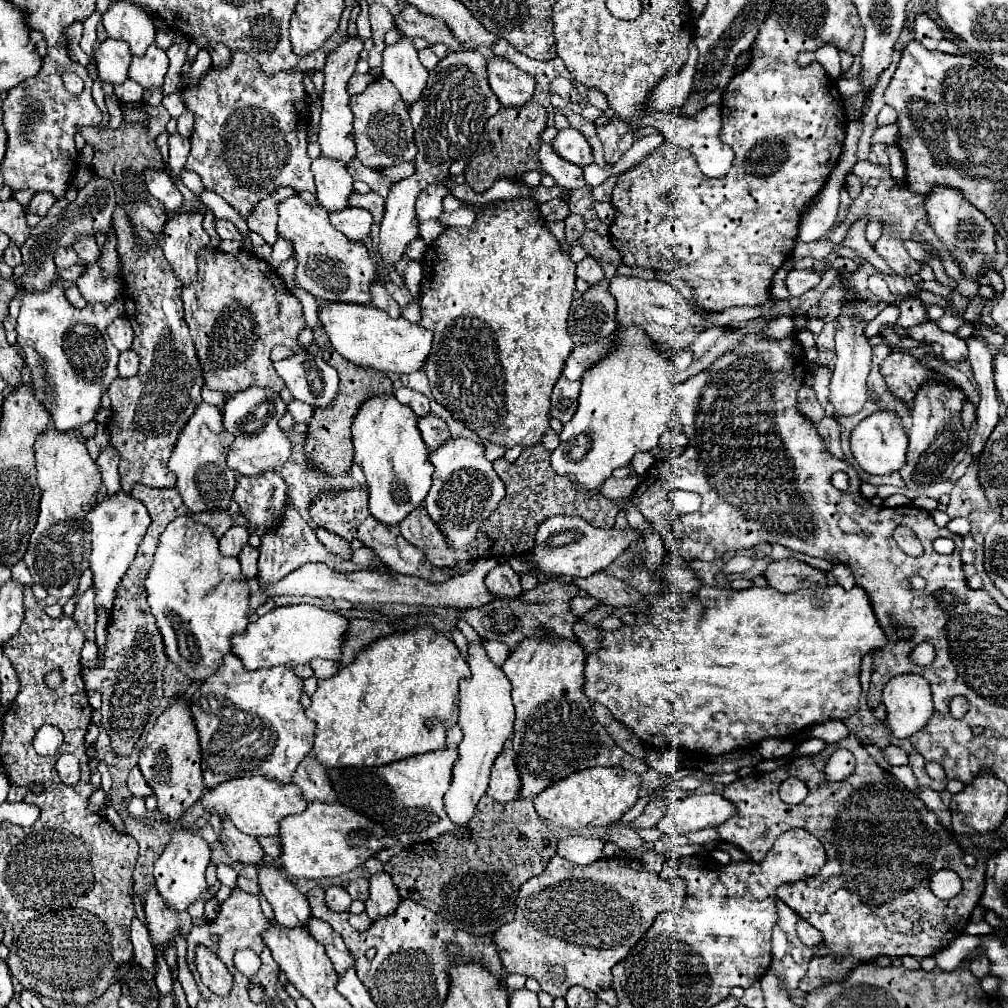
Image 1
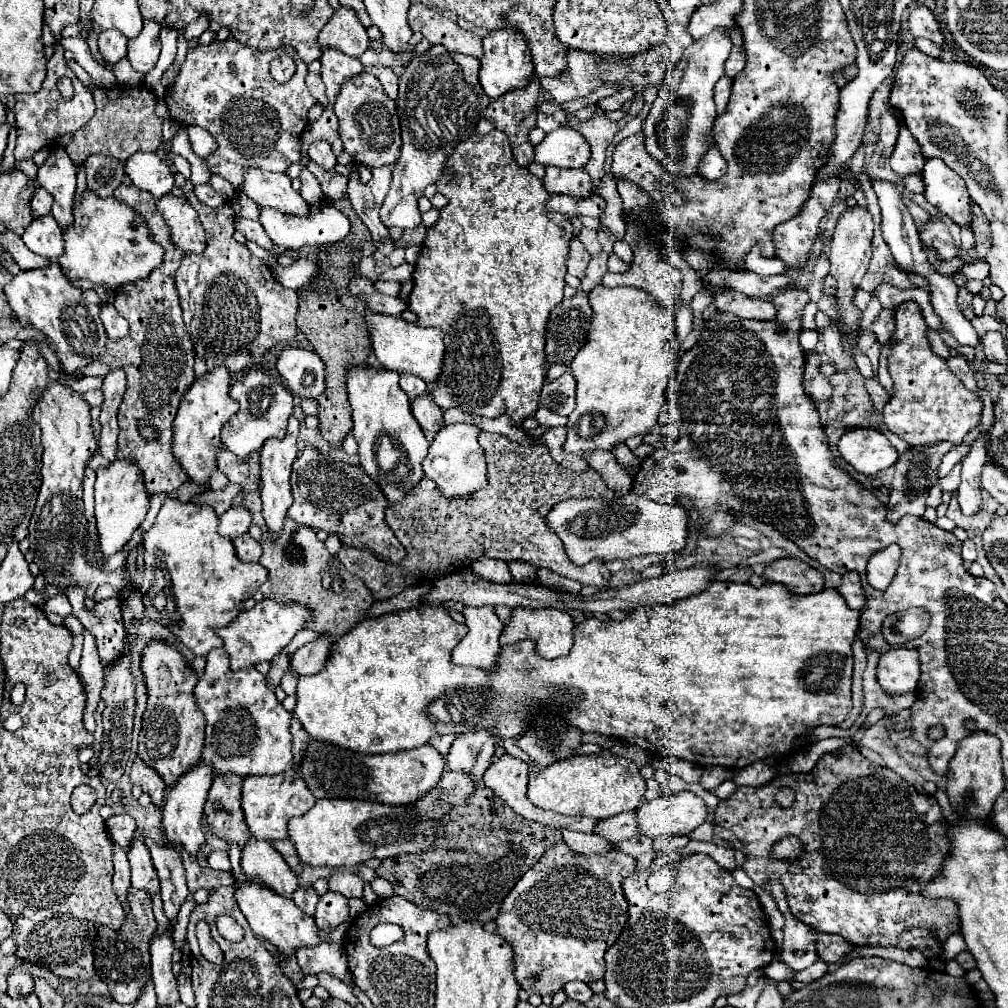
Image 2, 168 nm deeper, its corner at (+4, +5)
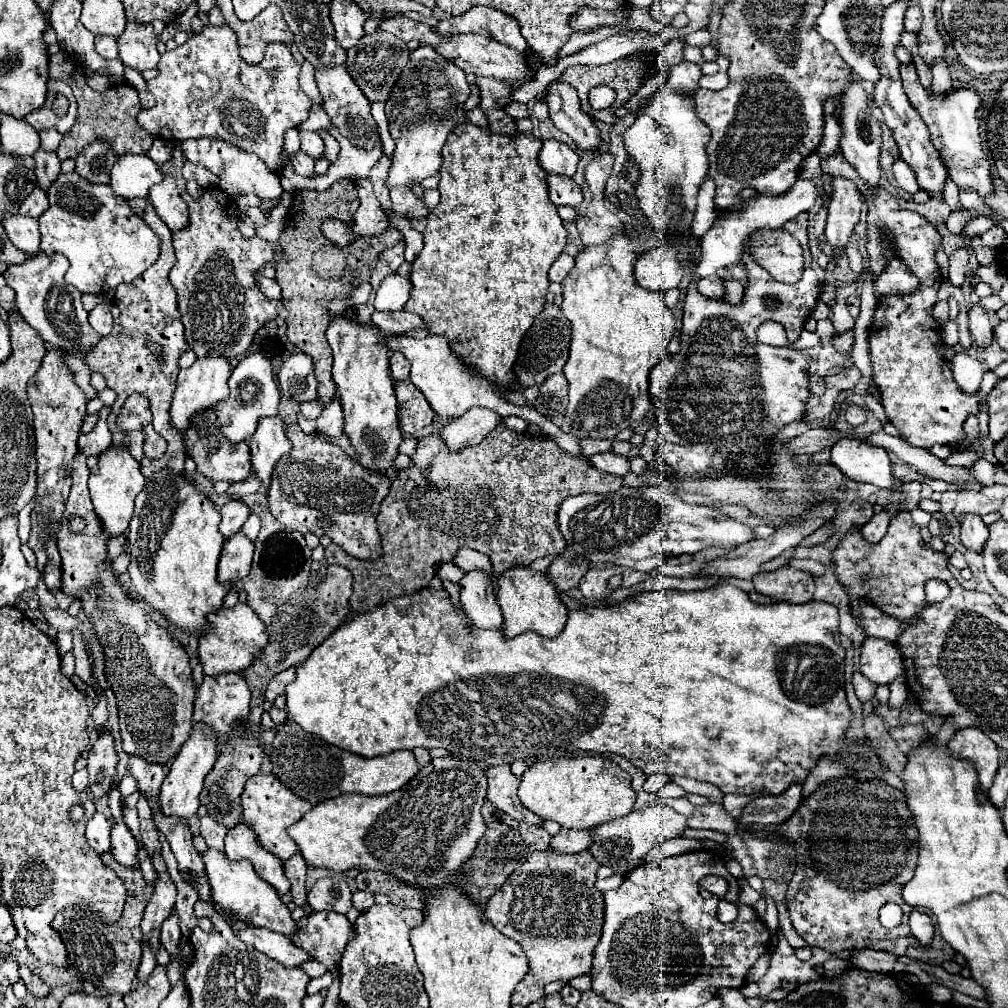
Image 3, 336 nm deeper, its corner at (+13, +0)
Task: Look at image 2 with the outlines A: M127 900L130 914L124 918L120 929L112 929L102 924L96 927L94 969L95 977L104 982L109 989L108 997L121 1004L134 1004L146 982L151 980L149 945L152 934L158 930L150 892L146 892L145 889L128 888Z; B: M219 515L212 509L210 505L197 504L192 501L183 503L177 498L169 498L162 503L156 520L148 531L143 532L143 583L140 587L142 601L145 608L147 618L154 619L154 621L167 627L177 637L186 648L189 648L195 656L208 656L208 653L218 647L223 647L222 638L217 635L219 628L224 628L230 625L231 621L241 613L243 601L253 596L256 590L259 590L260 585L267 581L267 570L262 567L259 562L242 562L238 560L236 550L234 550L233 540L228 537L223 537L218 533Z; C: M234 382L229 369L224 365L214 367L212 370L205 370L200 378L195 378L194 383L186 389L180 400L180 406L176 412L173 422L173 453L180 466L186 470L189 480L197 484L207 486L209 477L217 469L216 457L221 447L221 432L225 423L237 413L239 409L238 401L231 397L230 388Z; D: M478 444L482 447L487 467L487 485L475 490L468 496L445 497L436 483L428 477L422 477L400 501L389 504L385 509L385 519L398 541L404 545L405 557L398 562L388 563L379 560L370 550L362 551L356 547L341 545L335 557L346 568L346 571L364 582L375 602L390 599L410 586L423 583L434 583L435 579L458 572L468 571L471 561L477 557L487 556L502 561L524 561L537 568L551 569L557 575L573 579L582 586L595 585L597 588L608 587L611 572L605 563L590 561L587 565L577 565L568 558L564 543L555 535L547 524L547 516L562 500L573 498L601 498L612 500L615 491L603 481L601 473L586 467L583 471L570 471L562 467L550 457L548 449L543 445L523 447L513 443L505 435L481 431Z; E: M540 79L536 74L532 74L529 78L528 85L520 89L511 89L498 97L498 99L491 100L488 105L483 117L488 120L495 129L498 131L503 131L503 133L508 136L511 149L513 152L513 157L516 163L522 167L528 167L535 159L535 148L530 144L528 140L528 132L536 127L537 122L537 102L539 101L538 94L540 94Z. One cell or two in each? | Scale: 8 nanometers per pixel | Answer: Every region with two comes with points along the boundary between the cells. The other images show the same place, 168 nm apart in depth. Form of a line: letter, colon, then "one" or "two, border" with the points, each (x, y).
A: one
B: one
C: one
D: one
E: one

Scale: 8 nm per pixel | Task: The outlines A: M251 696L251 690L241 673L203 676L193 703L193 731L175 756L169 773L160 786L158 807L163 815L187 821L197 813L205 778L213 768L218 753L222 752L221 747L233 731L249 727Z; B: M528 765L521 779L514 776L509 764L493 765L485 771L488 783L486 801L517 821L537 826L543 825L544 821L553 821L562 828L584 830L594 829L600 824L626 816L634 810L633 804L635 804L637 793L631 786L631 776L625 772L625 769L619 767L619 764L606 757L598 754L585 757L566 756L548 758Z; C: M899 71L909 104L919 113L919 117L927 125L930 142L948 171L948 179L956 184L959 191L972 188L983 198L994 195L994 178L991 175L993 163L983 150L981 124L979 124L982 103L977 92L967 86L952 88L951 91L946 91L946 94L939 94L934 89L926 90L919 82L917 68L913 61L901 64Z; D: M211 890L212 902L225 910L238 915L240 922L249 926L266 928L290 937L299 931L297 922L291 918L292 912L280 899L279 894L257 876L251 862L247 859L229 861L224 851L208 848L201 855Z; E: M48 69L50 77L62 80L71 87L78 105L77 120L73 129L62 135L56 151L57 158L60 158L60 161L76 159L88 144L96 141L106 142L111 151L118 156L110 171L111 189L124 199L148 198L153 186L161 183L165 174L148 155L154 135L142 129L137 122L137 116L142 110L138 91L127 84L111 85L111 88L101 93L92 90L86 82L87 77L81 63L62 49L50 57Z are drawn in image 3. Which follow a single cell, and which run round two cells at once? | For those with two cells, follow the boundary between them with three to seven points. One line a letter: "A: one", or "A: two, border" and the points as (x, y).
A: two, border (194, 724), (206, 725), (212, 731), (215, 736), (215, 749), (218, 752)
B: two, border (520, 779), (517, 787), (518, 800), (527, 809), (536, 813), (543, 821)
C: one
D: one
E: two, border (147, 154), (124, 153), (118, 157)

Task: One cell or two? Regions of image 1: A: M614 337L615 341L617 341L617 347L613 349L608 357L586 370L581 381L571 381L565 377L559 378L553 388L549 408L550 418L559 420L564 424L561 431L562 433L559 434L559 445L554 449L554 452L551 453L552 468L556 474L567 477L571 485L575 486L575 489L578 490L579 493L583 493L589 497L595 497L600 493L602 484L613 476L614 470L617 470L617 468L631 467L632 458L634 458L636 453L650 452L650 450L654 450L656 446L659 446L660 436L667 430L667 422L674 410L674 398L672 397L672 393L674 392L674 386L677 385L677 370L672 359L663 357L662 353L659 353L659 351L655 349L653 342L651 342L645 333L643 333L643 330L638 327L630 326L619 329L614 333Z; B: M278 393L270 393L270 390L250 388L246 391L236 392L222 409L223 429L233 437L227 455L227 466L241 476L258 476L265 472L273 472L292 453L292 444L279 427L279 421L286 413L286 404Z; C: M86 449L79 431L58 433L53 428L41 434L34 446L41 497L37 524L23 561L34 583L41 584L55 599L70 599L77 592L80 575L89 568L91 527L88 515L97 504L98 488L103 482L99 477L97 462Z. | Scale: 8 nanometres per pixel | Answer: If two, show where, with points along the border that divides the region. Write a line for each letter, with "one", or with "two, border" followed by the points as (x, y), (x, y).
A: two, border (581, 381), (577, 408), (564, 424)
B: one
C: one

